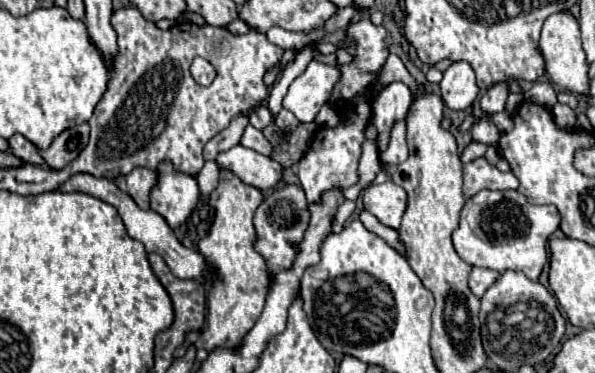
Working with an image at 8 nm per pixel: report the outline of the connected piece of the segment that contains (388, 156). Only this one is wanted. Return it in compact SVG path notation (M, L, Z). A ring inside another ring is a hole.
M401 120L393 124L393 130L389 134L389 144L385 150L379 152L379 160L385 166L397 166L405 162L405 158L409 158L409 148L405 142L405 120Z

